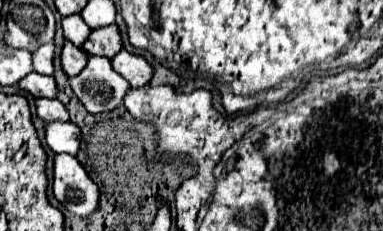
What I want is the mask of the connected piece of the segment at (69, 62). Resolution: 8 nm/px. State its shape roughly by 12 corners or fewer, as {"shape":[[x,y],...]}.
{"shape":[[65,43],[61,65],[69,77],[87,65],[87,51]]}

